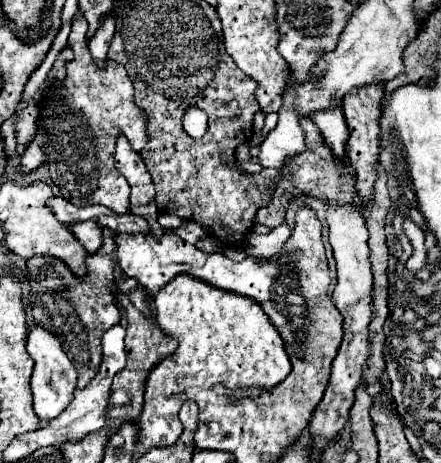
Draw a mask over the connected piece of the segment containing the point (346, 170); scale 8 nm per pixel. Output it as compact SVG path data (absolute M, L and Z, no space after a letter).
M304 118L302 126L304 126L304 132L308 138L308 150L304 154L300 154L300 158L292 158L292 162L288 162L288 166L284 166L284 170L282 170L284 180L276 186L276 194L274 194L272 202L256 214L256 224L264 224L268 228L280 226L284 222L288 202L292 198L296 198L298 194L308 194L308 196L314 196L320 200L332 200L338 206L354 202L356 170L352 168L352 164L348 160L340 160L332 154L332 150L326 144L320 128L310 118Z

